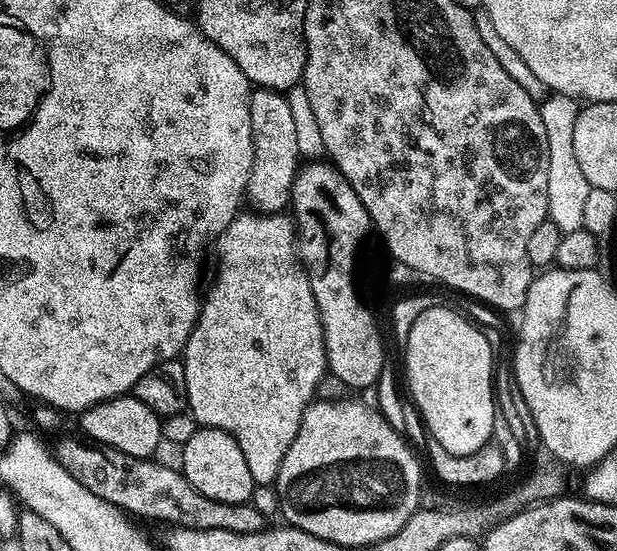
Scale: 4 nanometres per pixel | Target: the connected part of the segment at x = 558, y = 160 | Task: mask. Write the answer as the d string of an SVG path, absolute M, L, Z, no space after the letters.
M549 94L539 104L542 125L546 129L548 146L548 168L546 169L546 197L548 198L548 219L563 234L573 233L582 228L582 204L586 202L586 193L592 188L578 165L578 156L574 153L574 121L578 121L581 104L568 95Z

